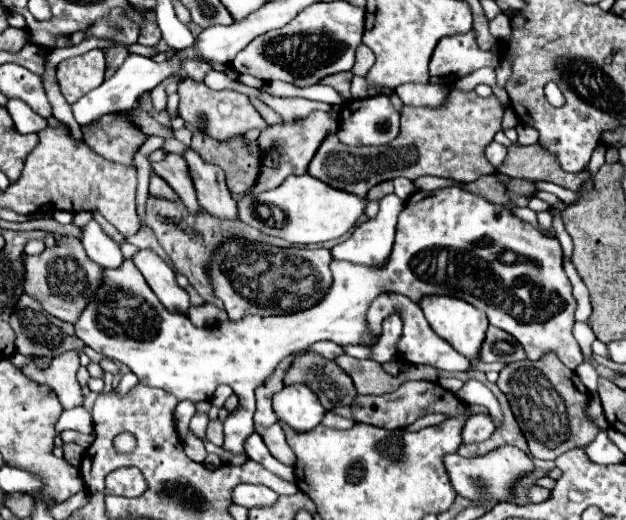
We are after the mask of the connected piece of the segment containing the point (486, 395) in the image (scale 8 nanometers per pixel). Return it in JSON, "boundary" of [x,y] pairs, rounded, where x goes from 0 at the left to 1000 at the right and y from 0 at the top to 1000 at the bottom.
{"boundary":[[[751,727],[727,760],[733,769],[741,769],[744,777],[770,777],[770,781],[776,781],[783,800],[789,804],[792,819],[802,815],[802,788],[799,788],[799,777],[796,777],[792,762],[770,735],[764,735],[760,727]]]}

